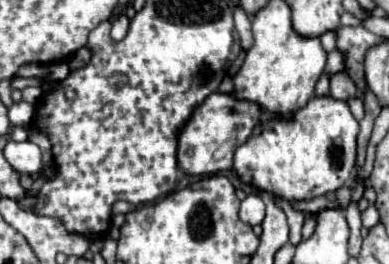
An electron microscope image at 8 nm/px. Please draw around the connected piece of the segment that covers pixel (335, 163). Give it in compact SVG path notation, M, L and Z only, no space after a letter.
M329 95L311 97L293 119L263 117L251 131L251 137L235 151L235 171L243 183L287 201L333 193L351 179L357 157L357 133L359 123L351 115L347 101Z

